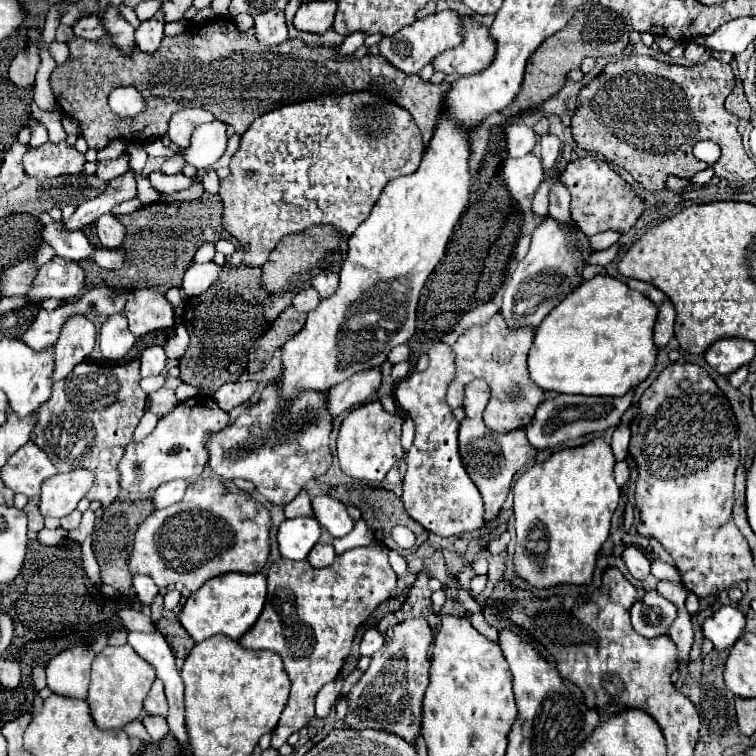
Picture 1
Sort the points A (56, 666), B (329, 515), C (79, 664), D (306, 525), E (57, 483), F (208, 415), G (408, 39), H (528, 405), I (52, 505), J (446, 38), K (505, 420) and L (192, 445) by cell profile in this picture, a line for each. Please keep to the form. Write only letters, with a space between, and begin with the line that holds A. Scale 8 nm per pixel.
A C
B
D
E I
F L
G J
H K

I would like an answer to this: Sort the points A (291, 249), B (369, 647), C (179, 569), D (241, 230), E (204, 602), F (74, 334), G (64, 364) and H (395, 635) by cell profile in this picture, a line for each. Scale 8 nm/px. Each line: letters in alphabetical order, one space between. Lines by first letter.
A
B
C
D
E
F G
H

